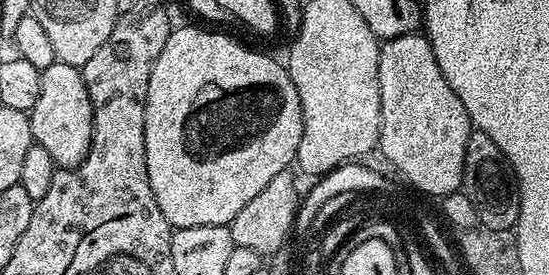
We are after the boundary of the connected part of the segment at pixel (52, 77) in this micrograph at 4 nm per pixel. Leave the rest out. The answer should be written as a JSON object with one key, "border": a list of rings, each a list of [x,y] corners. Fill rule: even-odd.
{"border":[[[56,60],[43,70],[40,100],[36,100],[36,104],[28,113],[34,141],[37,146],[45,148],[52,155],[55,167],[69,168],[79,166],[83,162],[92,144],[94,109],[79,67]]]}

